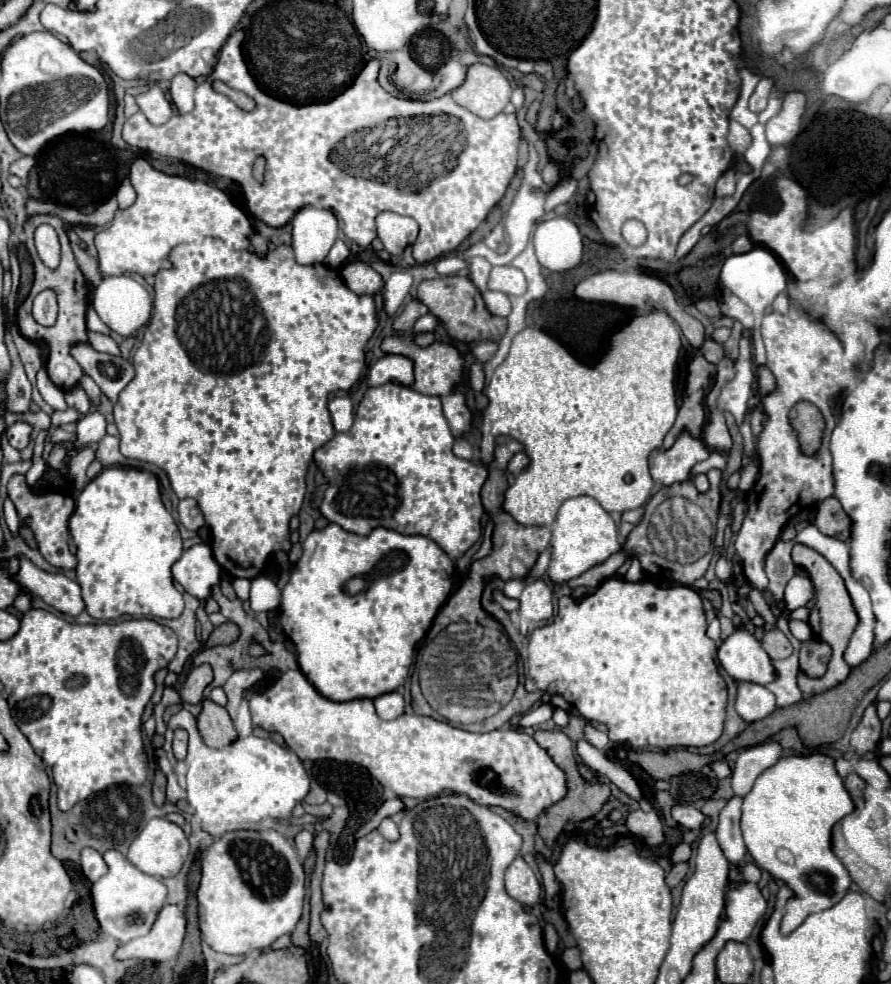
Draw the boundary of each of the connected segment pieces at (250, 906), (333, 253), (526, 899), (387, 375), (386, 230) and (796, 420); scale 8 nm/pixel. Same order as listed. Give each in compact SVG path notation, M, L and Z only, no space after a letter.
M238 830L238 832L228 832L220 838L216 838L212 842L212 846L202 854L202 878L200 878L200 886L196 890L196 900L198 900L198 918L200 918L200 932L204 936L204 940L208 942L208 946L216 952L224 952L224 954L250 954L254 950L266 950L270 948L270 944L284 936L284 934L292 934L292 930L296 928L300 916L302 916L302 904L304 904L304 894L306 894L306 874L304 874L304 866L302 860L298 858L296 848L276 830L264 830L264 832L248 832L248 830Z
M338 240L338 242L332 246L332 250L330 250L328 258L324 260L324 264L326 264L328 268L338 268L338 266L348 258L348 256L350 256L348 246L346 246L342 240Z
M518 856L506 870L506 892L526 906L534 906L540 900L540 882L522 856Z
M386 354L370 368L368 384L382 386L382 384L394 382L394 380L402 386L412 386L414 384L414 362L400 360L400 354Z
M382 212L376 218L378 238L382 240L386 252L390 256L402 256L402 252L416 242L418 224L408 216L400 216L396 212Z
M798 402L792 408L792 426L800 434L800 446L804 446L806 454L814 454L820 448L824 418L822 412L810 402Z

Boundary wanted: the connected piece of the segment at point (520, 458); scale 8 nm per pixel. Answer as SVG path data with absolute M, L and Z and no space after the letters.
M518 452L518 454L514 454L514 458L512 458L510 464L508 464L508 472L516 476L516 474L520 474L526 466L528 466L528 456L526 456L524 452Z

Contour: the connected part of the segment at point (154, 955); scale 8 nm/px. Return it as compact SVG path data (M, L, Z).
M166 904L158 914L152 930L124 946L114 954L116 960L150 960L150 962L168 962L178 956L186 934L186 918L182 906Z

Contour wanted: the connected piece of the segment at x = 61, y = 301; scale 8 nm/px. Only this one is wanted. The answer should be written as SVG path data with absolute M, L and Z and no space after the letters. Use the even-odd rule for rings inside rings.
M40 214L40 216L32 216L26 220L24 224L24 232L26 232L26 248L32 256L32 262L34 262L34 270L36 270L36 276L34 276L34 284L32 284L32 290L28 294L28 298L24 300L24 304L18 308L18 328L20 332L26 336L26 338L32 338L36 342L44 342L48 348L50 348L50 380L64 392L70 392L78 380L82 378L84 370L82 366L72 358L70 354L70 348L74 344L86 344L88 342L88 328L86 328L86 310L88 310L88 294L90 294L90 282L86 280L86 276L82 274L82 270L78 268L76 260L74 260L74 254L72 254L72 248L70 248L70 240L68 240L68 234L66 234L66 228L64 228L64 222L56 216L46 216L46 214ZM40 224L50 224L56 232L58 232L58 238L60 238L60 248L62 248L62 260L60 260L60 266L58 270L50 270L42 264L42 260L38 258L36 254L36 248L34 248L34 240L32 240L32 234L34 230L40 226ZM44 288L54 288L58 292L58 318L56 318L56 324L46 328L46 326L40 326L34 316L32 316L32 300L40 294L40 290Z

